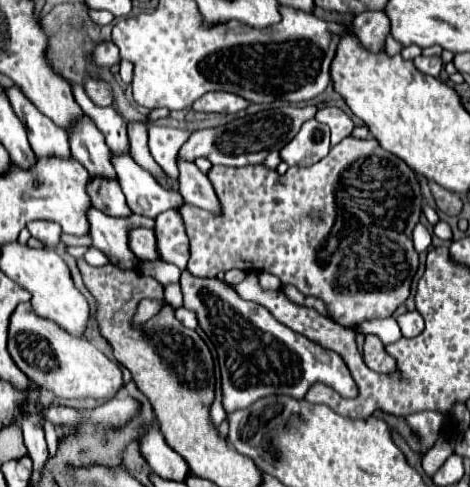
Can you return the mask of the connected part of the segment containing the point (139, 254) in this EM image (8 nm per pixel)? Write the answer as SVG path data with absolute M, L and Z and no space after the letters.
M145 227L131 229L129 231L129 249L141 261L159 259L159 255L155 253L155 233L153 233L153 229L145 229Z

